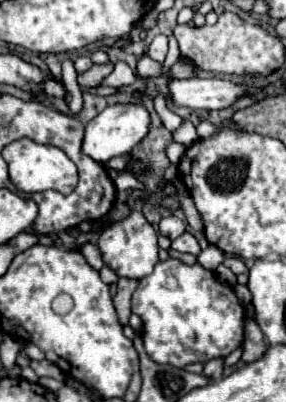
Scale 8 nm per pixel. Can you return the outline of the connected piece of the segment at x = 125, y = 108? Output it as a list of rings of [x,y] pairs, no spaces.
[[[115,103],[107,105],[95,119],[91,119],[85,127],[85,139],[83,139],[83,153],[93,157],[99,163],[105,163],[107,159],[115,155],[129,153],[139,141],[143,141],[151,127],[151,115],[145,109],[143,103]]]

